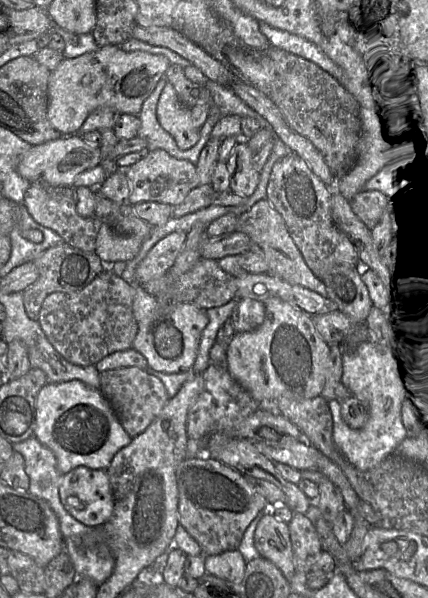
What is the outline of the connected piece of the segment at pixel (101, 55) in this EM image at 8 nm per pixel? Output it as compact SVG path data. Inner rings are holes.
M106 45L76 58L64 58L49 77L48 120L62 136L71 136L78 134L89 114L98 108L111 107L121 114L139 116L143 102L166 75L169 65L163 55L126 52L119 45Z

